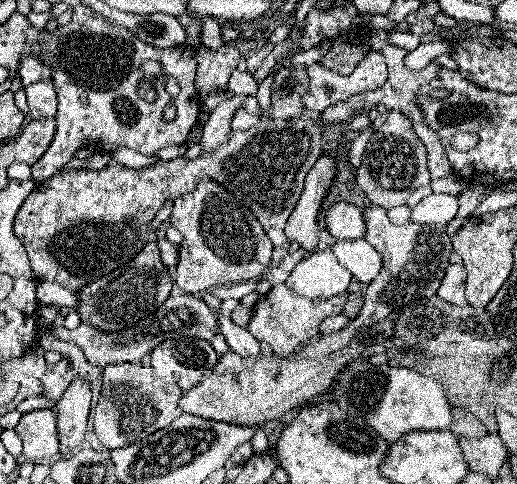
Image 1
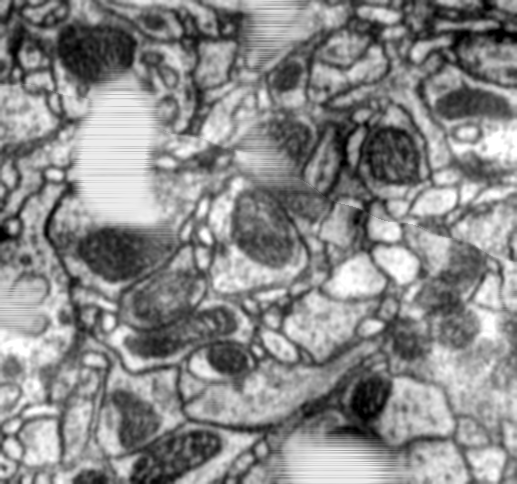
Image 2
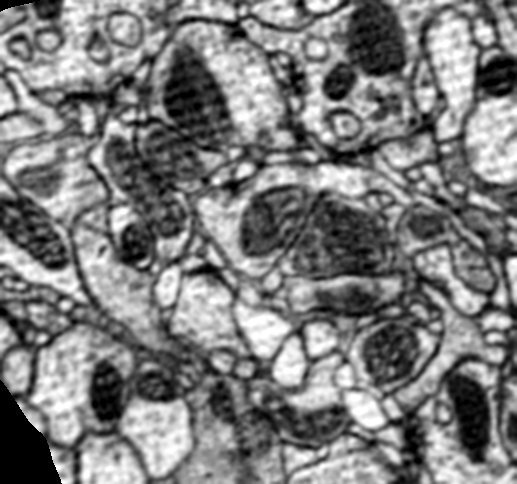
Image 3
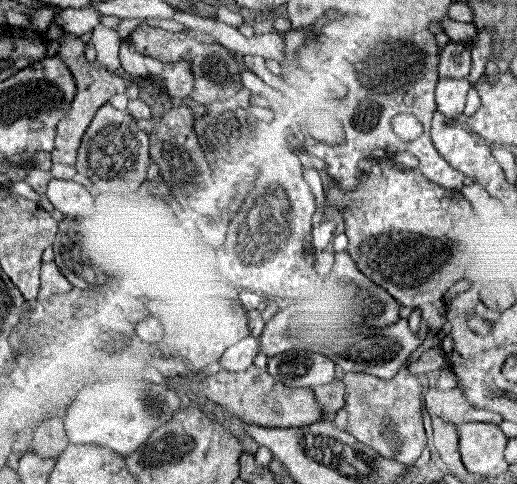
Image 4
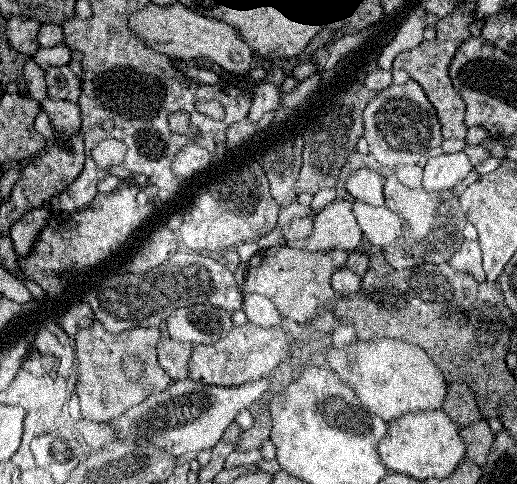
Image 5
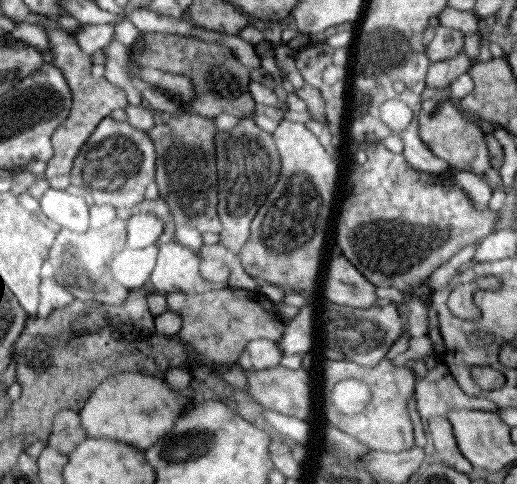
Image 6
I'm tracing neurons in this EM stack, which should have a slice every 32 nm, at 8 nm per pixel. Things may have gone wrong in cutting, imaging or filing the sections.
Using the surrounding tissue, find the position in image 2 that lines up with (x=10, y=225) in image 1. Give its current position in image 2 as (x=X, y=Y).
(x=45, y=228)

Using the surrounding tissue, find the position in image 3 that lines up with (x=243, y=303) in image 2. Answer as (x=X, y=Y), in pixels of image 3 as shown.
(x=194, y=232)

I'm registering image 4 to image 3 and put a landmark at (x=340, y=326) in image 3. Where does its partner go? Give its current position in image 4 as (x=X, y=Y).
(x=159, y=189)

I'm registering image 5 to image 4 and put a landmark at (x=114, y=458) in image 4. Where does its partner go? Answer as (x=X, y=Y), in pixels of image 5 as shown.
(x=394, y=423)

